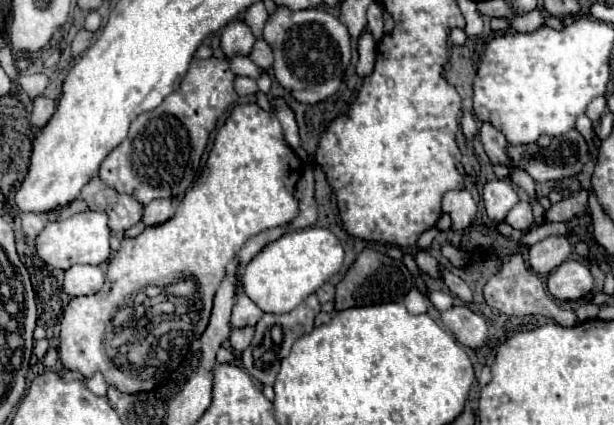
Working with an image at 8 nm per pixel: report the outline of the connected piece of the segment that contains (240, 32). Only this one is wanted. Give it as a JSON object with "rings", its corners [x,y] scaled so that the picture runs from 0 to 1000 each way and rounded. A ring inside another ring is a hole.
{"rings":[[[376,49],[376,54],[366,59],[366,68],[360,78],[360,111],[363,111],[366,129],[373,129],[373,134],[386,134],[386,129],[406,134],[412,106],[415,106],[415,87],[396,49]]]}

